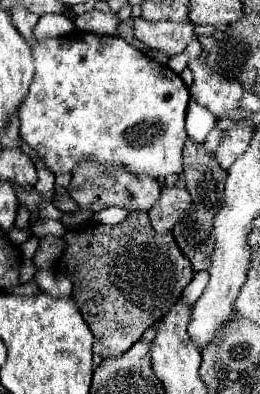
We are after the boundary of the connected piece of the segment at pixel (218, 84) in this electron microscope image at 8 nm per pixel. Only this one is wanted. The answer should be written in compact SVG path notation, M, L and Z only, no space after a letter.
M190 58L188 68L194 74L190 94L198 104L206 106L214 116L224 116L240 108L240 98L244 94L240 82L212 72L200 58Z

